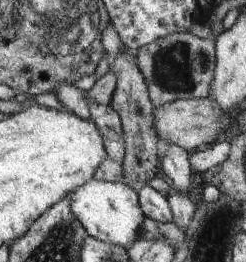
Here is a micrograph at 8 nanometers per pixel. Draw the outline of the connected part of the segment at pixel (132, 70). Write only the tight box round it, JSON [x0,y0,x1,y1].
[110,53,160,191]

